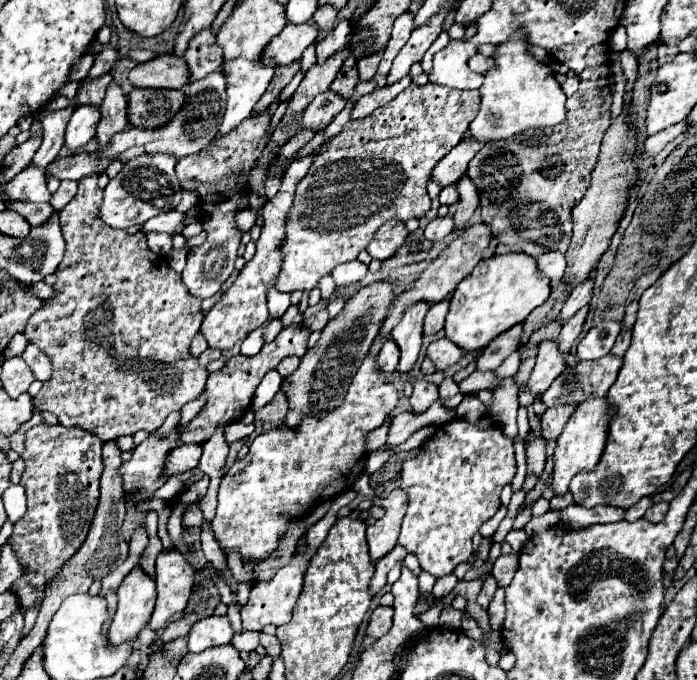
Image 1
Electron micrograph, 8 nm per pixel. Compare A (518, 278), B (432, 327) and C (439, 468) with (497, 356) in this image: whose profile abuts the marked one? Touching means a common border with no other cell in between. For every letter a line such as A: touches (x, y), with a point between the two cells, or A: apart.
A: touches (499, 334)
B: apart
C: apart

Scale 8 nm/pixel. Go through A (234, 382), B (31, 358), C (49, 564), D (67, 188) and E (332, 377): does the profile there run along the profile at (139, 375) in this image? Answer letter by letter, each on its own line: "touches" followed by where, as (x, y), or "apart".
A: touches (205, 383)
B: touches (46, 356)
C: touches (83, 429)
D: touches (71, 198)
E: apart

